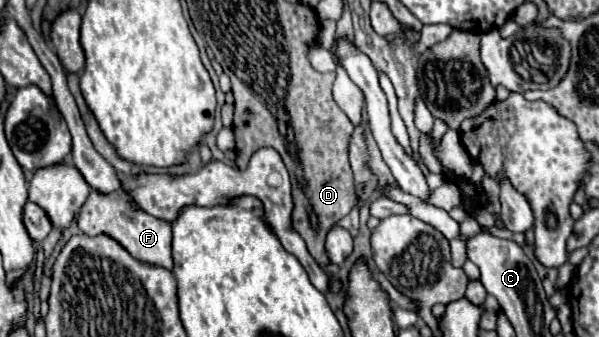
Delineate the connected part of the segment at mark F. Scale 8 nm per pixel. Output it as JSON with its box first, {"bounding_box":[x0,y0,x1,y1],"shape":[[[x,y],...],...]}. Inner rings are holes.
{"bounding_box":[78,190,172,270],"shape":[[[92,190],[88,200],[84,202],[84,206],[80,208],[78,228],[88,236],[96,236],[96,234],[112,236],[134,258],[138,258],[142,262],[164,266],[168,270],[172,268],[172,228],[170,228],[170,222],[164,222],[160,218],[152,218],[148,212],[140,210],[140,206],[124,190],[114,190],[112,194],[102,194],[102,192]]]}

